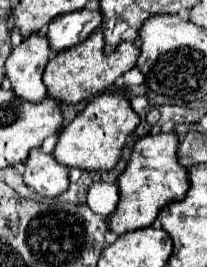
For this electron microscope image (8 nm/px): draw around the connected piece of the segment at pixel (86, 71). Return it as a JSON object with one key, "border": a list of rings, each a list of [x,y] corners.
{"border":[[[95,30],[85,42],[59,52],[55,58],[47,62],[43,82],[47,86],[47,94],[53,100],[77,104],[81,100],[87,100],[91,96],[101,94],[107,90],[119,76],[123,76],[127,70],[135,68],[135,62],[139,58],[139,48],[133,42],[121,42],[111,56],[103,54],[103,34],[101,30]]]}

